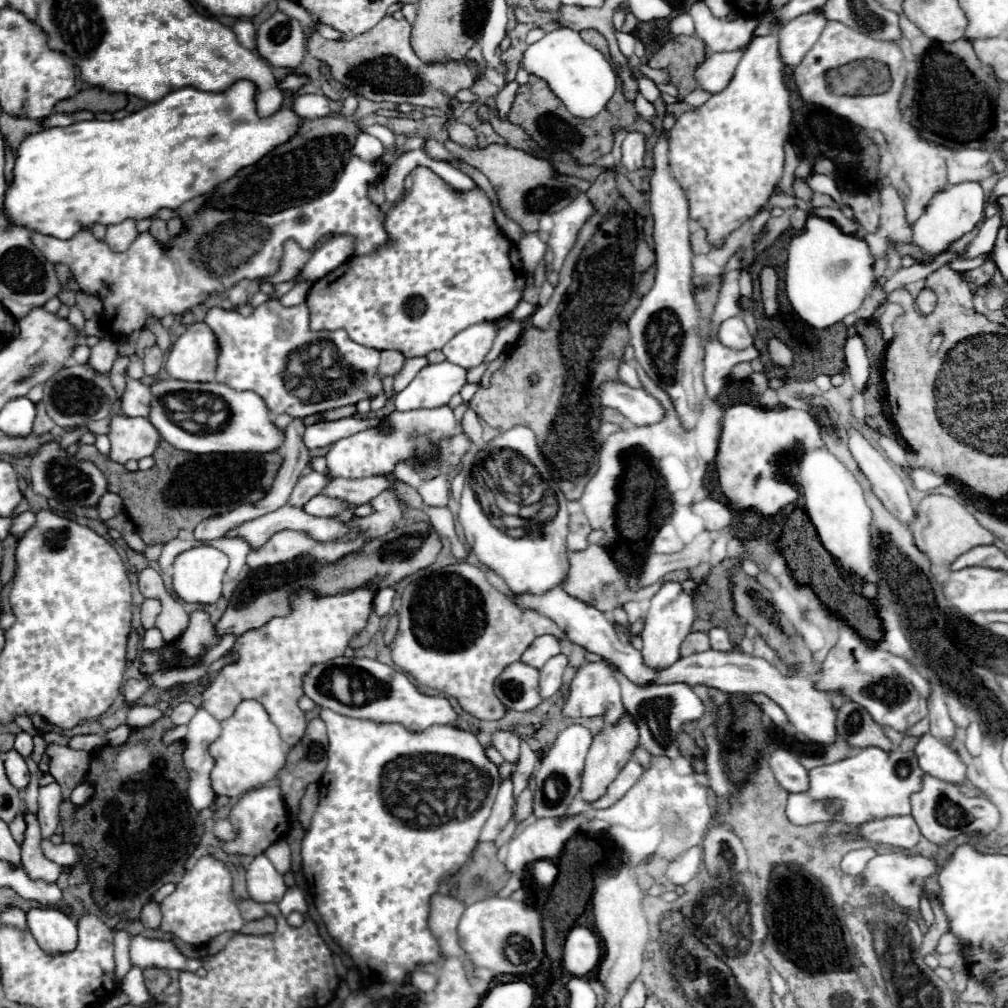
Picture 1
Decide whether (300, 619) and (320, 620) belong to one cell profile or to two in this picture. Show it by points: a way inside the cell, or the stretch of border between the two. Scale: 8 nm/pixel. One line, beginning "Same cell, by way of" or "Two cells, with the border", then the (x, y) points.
Same cell, by way of (310, 620)

